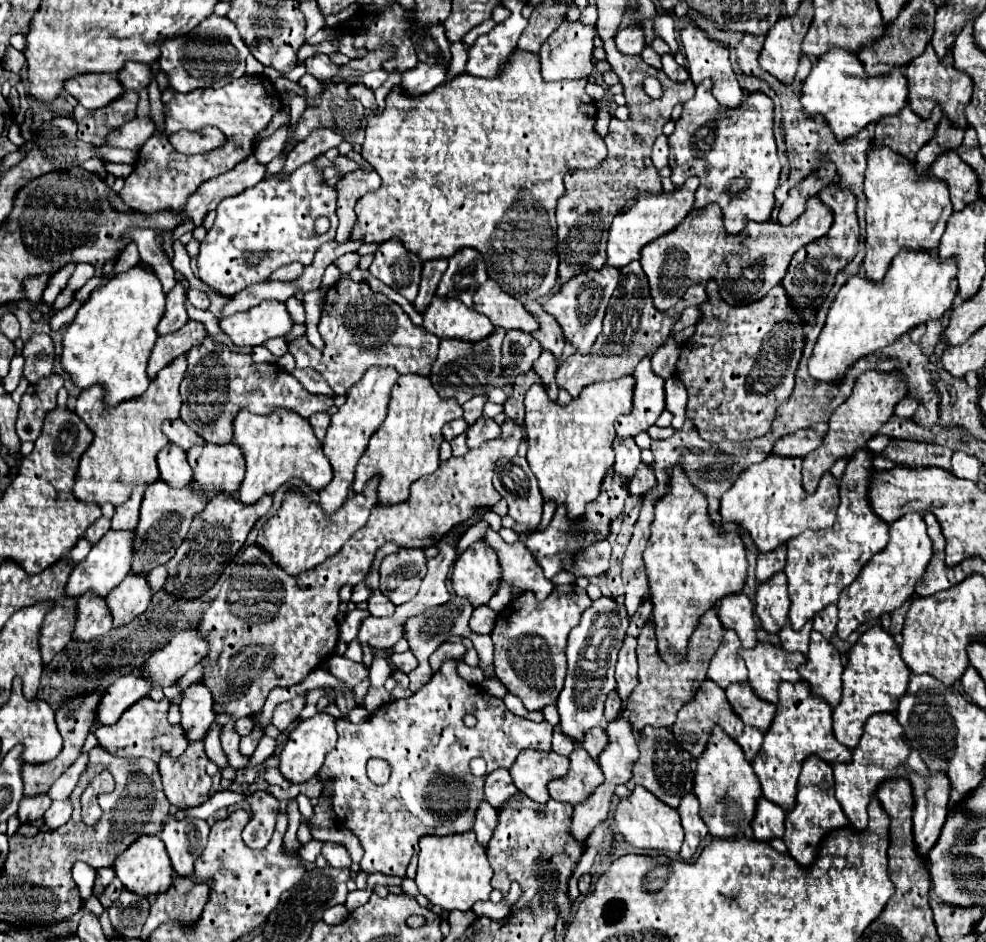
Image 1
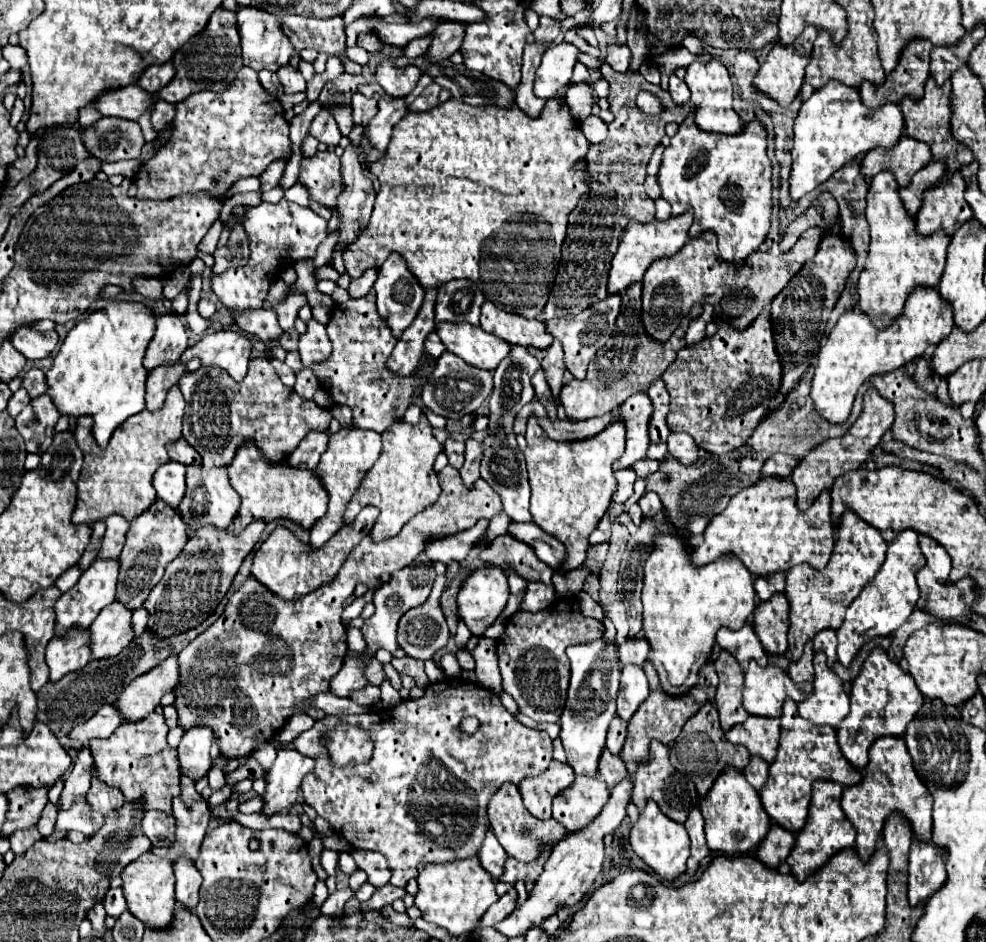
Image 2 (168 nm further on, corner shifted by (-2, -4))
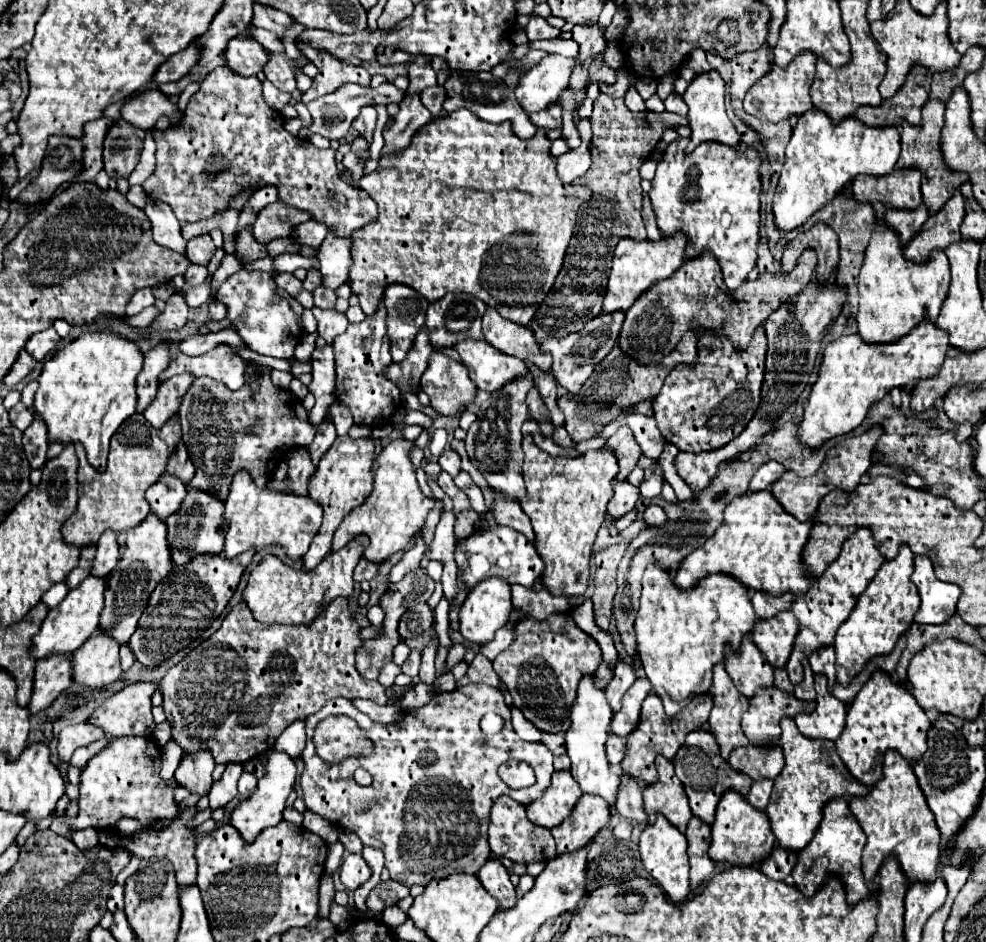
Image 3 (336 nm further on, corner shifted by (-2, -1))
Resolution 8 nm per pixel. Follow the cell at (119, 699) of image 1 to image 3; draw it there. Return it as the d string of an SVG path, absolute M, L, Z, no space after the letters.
M87 722L75 724L75 726L67 726L67 730L63 730L59 734L59 746L57 746L59 762L61 764L69 764L71 754L77 748L87 746L87 744L99 740L101 736L105 736L105 734L101 730L95 730L95 726L87 726Z

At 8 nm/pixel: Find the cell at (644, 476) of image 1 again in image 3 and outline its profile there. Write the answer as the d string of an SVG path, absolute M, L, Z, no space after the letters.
M651 504L651 506L645 508L643 520L645 520L649 526L657 526L657 528L663 528L663 526L667 524L667 516L665 516L663 508L661 508L661 506L655 506L655 504Z

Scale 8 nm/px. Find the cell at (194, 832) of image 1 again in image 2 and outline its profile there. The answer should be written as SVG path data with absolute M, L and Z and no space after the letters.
M179 857L173 863L175 869L175 879L177 879L177 887L175 887L175 897L181 905L195 909L197 901L199 901L199 887L201 887L201 873L197 871L195 863L187 857Z

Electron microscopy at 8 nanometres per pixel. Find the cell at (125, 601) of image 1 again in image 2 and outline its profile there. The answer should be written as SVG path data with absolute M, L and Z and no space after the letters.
M113 601L99 613L99 617L89 627L93 659L113 657L131 643L135 637L131 617L133 611L121 601Z

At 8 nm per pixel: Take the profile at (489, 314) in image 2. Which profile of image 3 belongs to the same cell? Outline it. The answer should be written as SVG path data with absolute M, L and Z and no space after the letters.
M487 308L483 316L483 334L485 334L485 340L499 352L517 356L523 362L531 362L541 372L549 372L551 356L541 352L529 328L519 326L511 320L505 320L493 308Z

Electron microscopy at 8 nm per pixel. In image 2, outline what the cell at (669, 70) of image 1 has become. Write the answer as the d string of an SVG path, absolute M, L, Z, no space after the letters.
M677 75L669 77L669 93L677 105L685 105L689 101L689 89L681 79L677 79Z

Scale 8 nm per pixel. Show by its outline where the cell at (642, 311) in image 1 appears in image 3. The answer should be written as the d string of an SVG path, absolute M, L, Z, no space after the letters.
M615 346L615 350L595 368L595 374L591 374L591 378L583 384L583 390L577 396L563 396L559 400L559 408L565 414L565 430L569 432L573 442L581 442L581 440L591 440L597 434L603 432L603 428L615 420L615 414L623 408L631 408L639 402L645 400L653 400L663 386L665 376L669 376L671 368L663 366L641 366L635 364L627 354L623 354L619 350L619 346Z

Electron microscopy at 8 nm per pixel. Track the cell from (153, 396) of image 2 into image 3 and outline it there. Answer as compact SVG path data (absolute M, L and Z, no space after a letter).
M181 374L181 376L169 378L167 382L163 382L163 386L159 386L157 398L155 398L153 404L143 412L145 420L147 420L153 428L163 428L173 416L177 416L179 406L181 406L181 400L183 400L183 396L187 394L191 382L193 382L191 374Z

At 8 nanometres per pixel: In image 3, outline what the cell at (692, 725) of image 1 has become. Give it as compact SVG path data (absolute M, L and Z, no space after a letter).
M697 730L687 736L687 742L675 756L673 764L675 764L675 774L685 786L693 816L701 818L705 824L713 824L715 808L727 790L735 790L735 792L739 790L741 796L747 796L753 784L753 782L747 782L743 774L735 774L729 762L723 762L723 758L719 758L719 746L715 746L715 738L711 738L711 734L707 734L705 730Z

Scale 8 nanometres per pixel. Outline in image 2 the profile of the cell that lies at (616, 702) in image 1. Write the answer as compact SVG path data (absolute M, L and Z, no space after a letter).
M615 715L609 725L609 731L607 731L607 749L611 749L611 753L621 751L625 733L627 733L627 721L623 721L619 715Z

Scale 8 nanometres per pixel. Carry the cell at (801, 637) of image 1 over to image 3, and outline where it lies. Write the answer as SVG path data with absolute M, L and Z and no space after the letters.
M805 662L803 666L805 666L805 680L795 688L795 698L803 700L803 702L811 702L811 700L815 700L813 672L811 672L811 668L809 668L809 662Z

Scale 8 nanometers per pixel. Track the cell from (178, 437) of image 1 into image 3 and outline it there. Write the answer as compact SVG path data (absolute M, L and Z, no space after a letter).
M183 442L177 446L175 458L171 458L171 462L167 464L167 474L179 478L183 484L189 484L193 474L195 474L195 466L187 454L187 448L183 446Z

